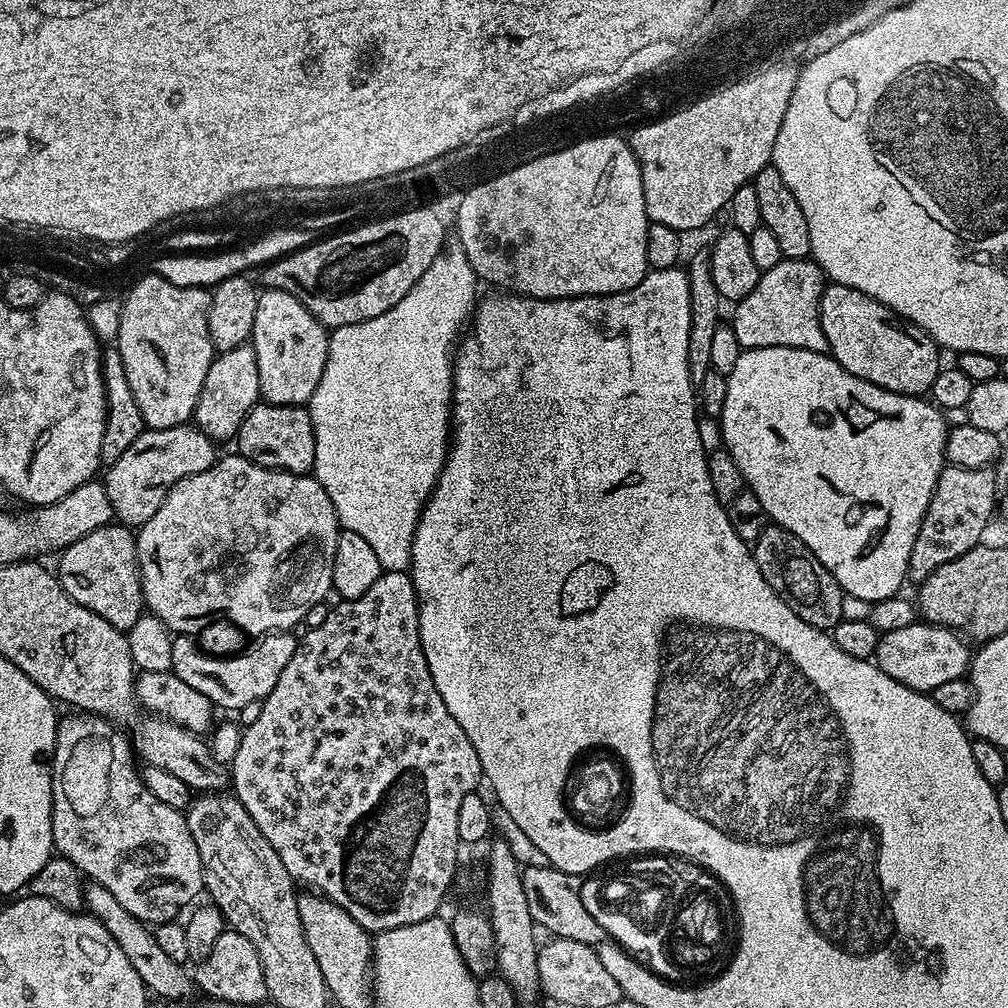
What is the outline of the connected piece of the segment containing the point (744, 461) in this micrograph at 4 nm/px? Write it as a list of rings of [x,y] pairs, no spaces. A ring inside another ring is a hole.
[[[766,346],[741,351],[738,363],[727,376],[726,406],[722,406],[719,416],[723,451],[734,458],[738,470],[742,470],[747,491],[752,492],[762,502],[762,510],[771,523],[780,528],[790,530],[810,549],[814,558],[830,570],[830,574],[838,582],[838,586],[847,595],[854,598],[866,598],[873,602],[882,598],[890,598],[901,591],[906,584],[910,550],[914,550],[914,538],[918,538],[918,530],[922,526],[922,518],[930,506],[930,500],[936,489],[940,473],[946,467],[946,453],[950,424],[944,421],[945,413],[932,403],[931,399],[918,396],[903,396],[890,390],[882,390],[882,386],[874,386],[854,374],[850,374],[831,355],[814,350],[787,348],[786,346]]]

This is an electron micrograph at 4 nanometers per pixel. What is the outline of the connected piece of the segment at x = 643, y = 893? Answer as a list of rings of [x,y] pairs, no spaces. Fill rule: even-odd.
[[[640,854],[623,862],[609,863],[603,870],[597,870],[587,878],[581,879],[580,893],[582,906],[586,906],[594,922],[602,926],[605,937],[611,938],[629,953],[643,958],[656,975],[669,981],[677,982],[676,980],[684,980],[687,976],[692,982],[715,978],[727,968],[728,961],[732,959],[732,953],[736,950],[738,917],[734,911],[732,897],[728,895],[728,889],[715,879],[711,872],[695,862],[673,858],[668,854]],[[684,884],[708,884],[708,952],[700,948],[691,926],[684,924],[684,920],[692,916],[692,904],[684,900]]]

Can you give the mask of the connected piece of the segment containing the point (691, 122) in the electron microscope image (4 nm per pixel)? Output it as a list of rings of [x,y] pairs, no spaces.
[[[792,62],[787,68],[771,68],[740,87],[696,105],[696,108],[690,109],[685,103],[651,122],[633,127],[630,143],[642,174],[642,194],[649,221],[687,234],[710,223],[719,212],[723,213],[734,198],[734,190],[755,180],[758,170],[771,165],[774,138],[778,138],[782,118],[786,118],[786,106],[790,106],[797,75],[797,65]]]

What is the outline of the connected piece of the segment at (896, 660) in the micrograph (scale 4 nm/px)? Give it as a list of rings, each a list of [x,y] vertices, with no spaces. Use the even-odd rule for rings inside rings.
[[[917,622],[902,630],[883,633],[876,647],[874,663],[882,670],[882,674],[890,674],[894,682],[902,682],[902,686],[930,694],[942,686],[942,682],[959,680],[969,671],[970,648],[968,652],[967,646],[961,633],[941,628],[938,624]]]

